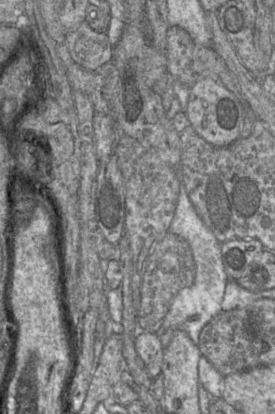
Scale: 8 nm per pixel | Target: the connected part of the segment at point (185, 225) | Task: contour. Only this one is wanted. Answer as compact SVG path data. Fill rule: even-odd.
M178 166L178 176L180 178L180 188L179 188L179 195L178 195L178 199L177 199L177 203L176 203L176 209L175 209L175 212L174 212L174 217L173 217L173 220L172 220L172 223L170 225L170 228L169 228L169 232L170 233L173 233L179 237L181 237L182 239L184 239L190 246L190 249L191 249L191 252L192 252L192 256L193 256L193 261L194 261L194 264L195 264L195 275L194 275L194 281L192 283L191 286L187 287L187 288L184 288L182 289L175 297L174 299L172 300L171 304L170 304L170 307L169 307L169 310L168 312L166 313L165 317L164 317L164 320L163 320L163 323L162 323L162 326L160 328L160 330L158 331L158 337L160 339L160 342L161 342L161 345L164 349L166 349L166 347L169 345L170 341L171 341L171 338L172 338L172 335L175 331L177 330L183 330L185 331L189 337L191 338L191 340L193 341L193 343L195 345L198 344L198 341L199 341L199 335L200 335L200 332L202 330L202 328L209 322L211 321L217 314L219 314L221 312L221 303L222 303L222 300L223 300L223 296L224 296L224 292L225 292L225 287L227 285L227 282L229 281L226 273L225 273L225 270L224 270L224 266L223 266L223 262L222 262L222 255L221 255L221 243L217 241L217 239L215 238L215 236L213 235L213 233L206 227L206 225L203 223L202 219L200 218L200 216L198 215L197 211L195 210L193 204L191 203L189 197L188 197L188 194L186 192L186 189L185 189L185 186L181 180L181 176L180 176L180 173L179 173L179 166Z

